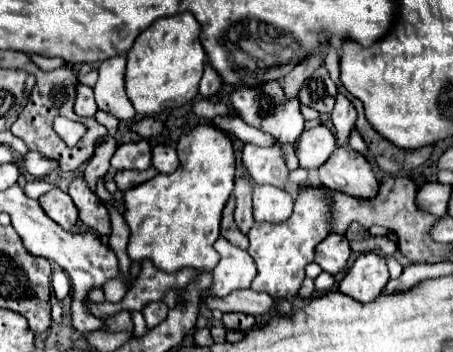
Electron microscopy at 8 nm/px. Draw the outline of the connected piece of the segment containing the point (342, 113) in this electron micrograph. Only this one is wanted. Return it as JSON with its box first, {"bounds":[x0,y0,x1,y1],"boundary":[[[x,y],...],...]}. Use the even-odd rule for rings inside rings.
{"bounds":[331,92,357,144],"boundary":[[[339,92],[337,100],[335,100],[335,108],[331,112],[331,120],[333,120],[333,126],[337,130],[337,144],[343,144],[347,140],[351,128],[355,126],[355,116],[357,114],[355,114],[355,108],[349,102],[349,98]]]}

